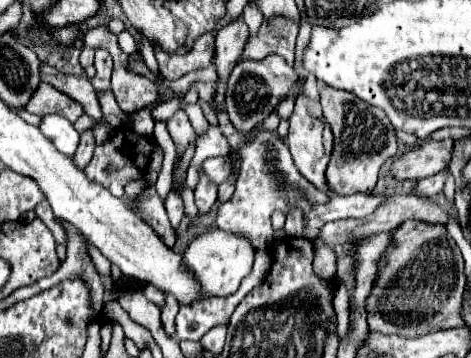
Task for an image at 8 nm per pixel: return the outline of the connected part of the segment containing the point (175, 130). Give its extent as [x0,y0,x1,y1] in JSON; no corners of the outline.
[166,110,196,150]

